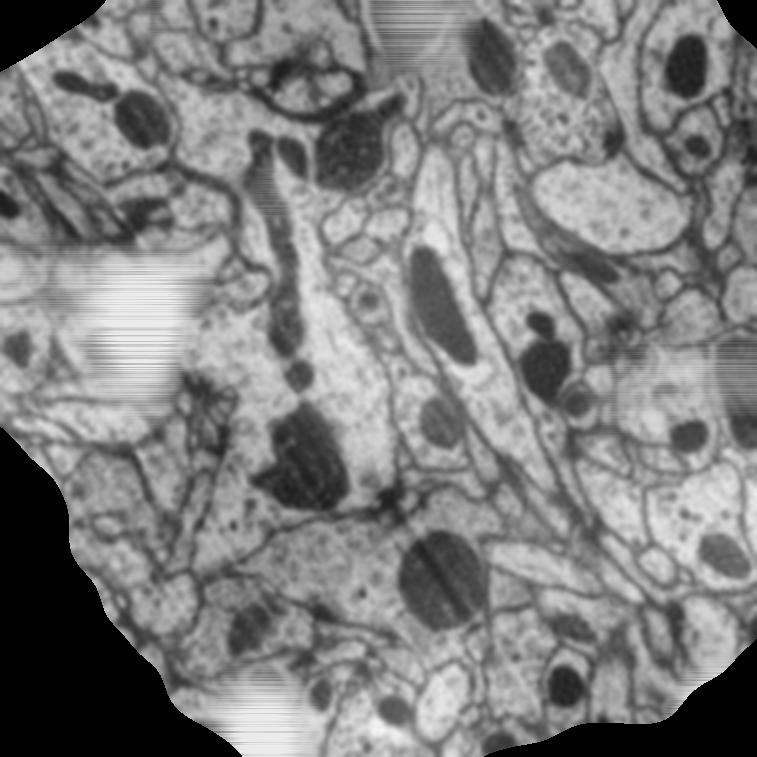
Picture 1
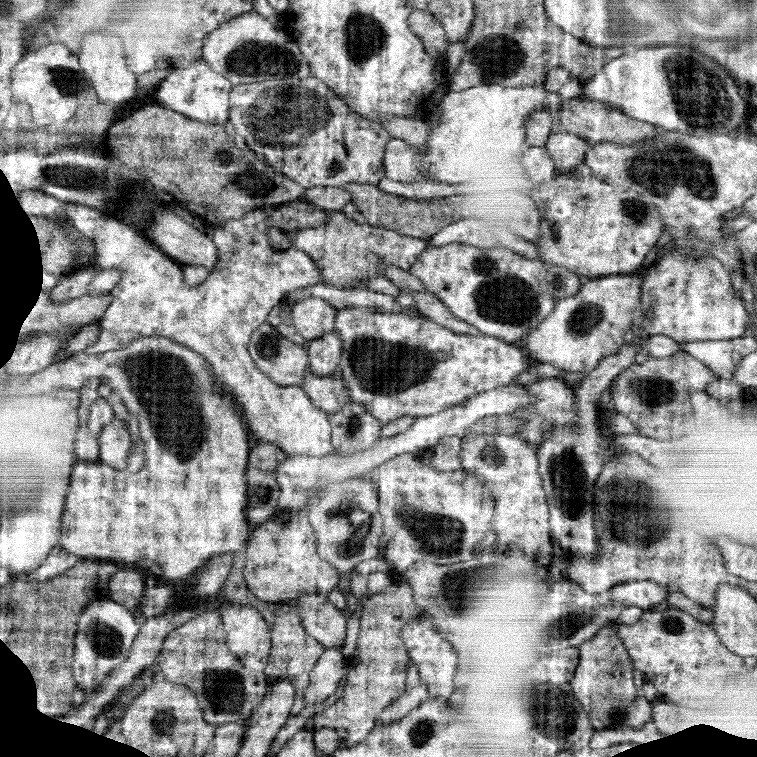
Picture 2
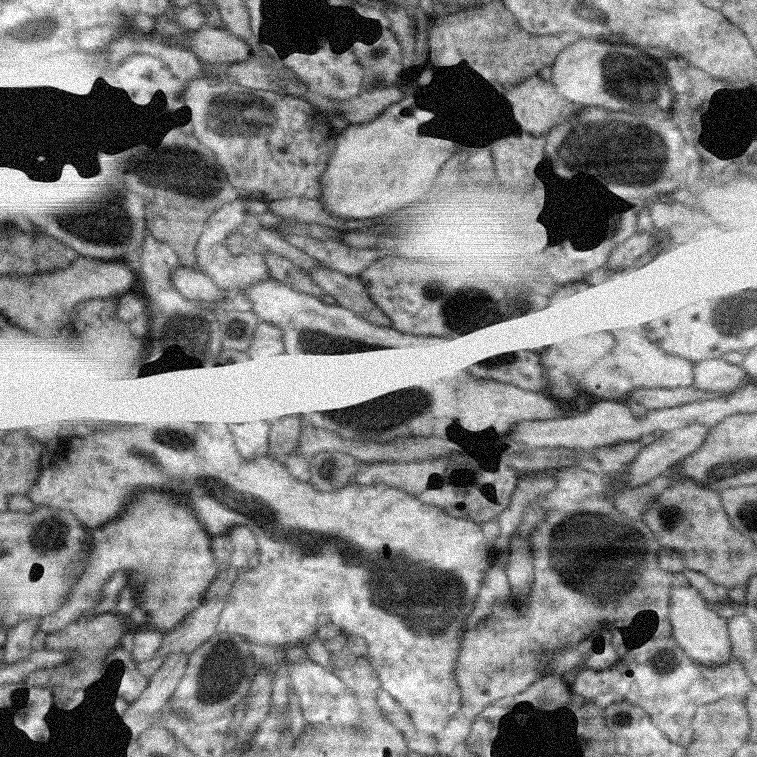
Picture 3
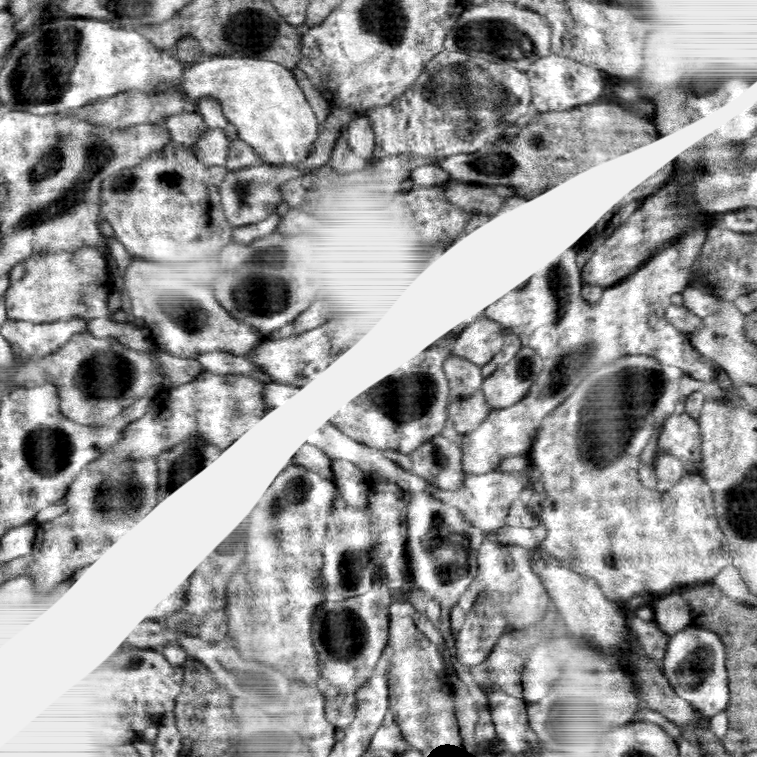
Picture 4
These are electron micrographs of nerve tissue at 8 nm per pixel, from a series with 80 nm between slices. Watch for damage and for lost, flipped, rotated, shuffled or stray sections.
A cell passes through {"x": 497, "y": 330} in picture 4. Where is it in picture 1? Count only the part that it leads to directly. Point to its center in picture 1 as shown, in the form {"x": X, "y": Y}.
{"x": 386, "y": 226}

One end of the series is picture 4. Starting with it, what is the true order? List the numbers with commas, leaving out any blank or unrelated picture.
4, 2, 3, 1

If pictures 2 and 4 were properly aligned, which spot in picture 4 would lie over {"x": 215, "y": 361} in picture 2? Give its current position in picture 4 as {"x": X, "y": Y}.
{"x": 572, "y": 383}

